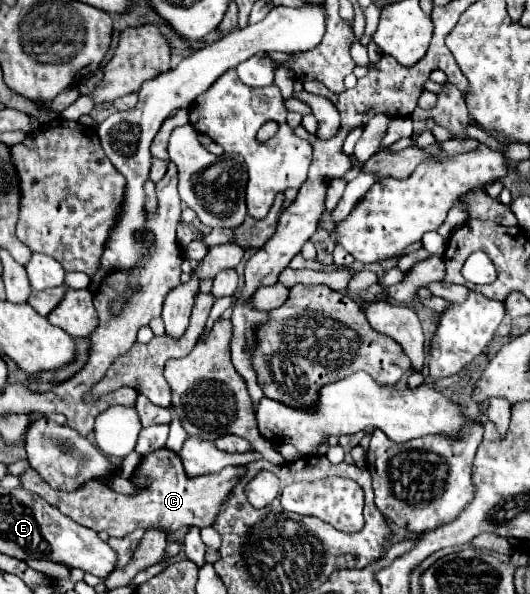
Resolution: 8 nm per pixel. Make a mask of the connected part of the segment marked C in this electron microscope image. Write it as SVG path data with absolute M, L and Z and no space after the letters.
M163 448L155 450L149 456L145 456L139 464L139 472L151 478L151 486L145 490L139 490L137 496L123 496L113 492L109 486L103 482L89 482L89 486L81 486L81 490L75 492L63 492L63 490L53 490L41 482L41 476L33 470L27 468L19 480L23 490L31 490L39 494L43 500L47 500L51 506L57 506L65 516L75 520L77 524L91 528L95 532L107 532L109 536L125 536L129 530L135 528L165 528L171 534L179 530L181 526L213 526L217 520L217 514L221 510L221 504L229 498L241 476L245 476L245 466L229 466L217 474L207 474L207 476L197 476L197 478L187 478L181 458Z

